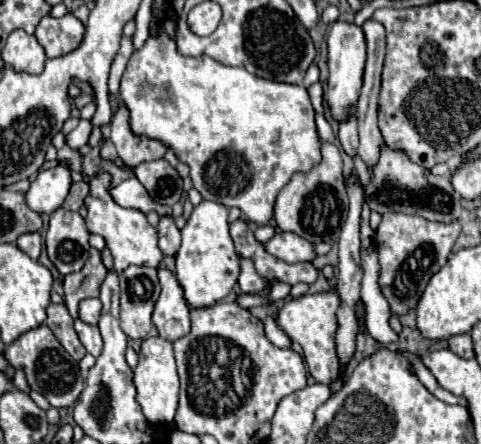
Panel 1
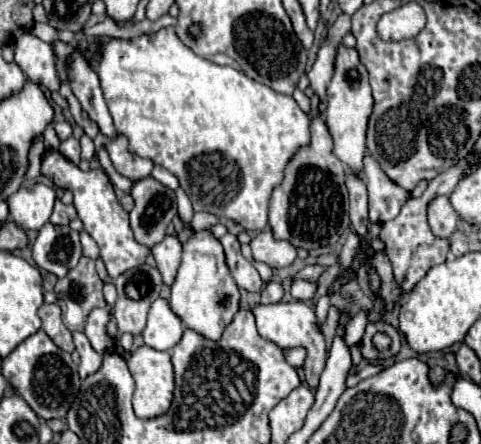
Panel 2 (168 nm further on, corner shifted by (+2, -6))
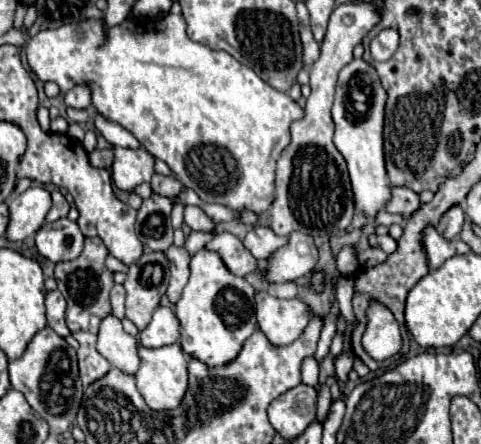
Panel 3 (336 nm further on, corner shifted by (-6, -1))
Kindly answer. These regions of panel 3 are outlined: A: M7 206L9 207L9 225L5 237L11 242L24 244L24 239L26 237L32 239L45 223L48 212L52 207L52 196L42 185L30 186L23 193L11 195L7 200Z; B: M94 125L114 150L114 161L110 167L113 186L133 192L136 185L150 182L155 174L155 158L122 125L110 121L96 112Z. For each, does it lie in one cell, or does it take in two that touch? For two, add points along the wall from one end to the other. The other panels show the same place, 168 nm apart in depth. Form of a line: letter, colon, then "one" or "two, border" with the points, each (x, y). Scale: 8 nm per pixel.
A: one
B: two, border (141, 146), (125, 147), (116, 145), (114, 147)

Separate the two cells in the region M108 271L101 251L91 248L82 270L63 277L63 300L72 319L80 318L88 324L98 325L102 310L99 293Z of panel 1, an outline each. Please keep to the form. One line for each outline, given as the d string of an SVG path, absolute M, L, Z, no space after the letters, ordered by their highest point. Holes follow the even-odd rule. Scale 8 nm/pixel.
M91 248L82 270L63 277L63 300L72 319L79 318L80 301L99 297L102 281L108 271L103 264L101 251Z
M99 297L86 298L80 301L80 320L93 325L98 325L101 318L102 302Z

